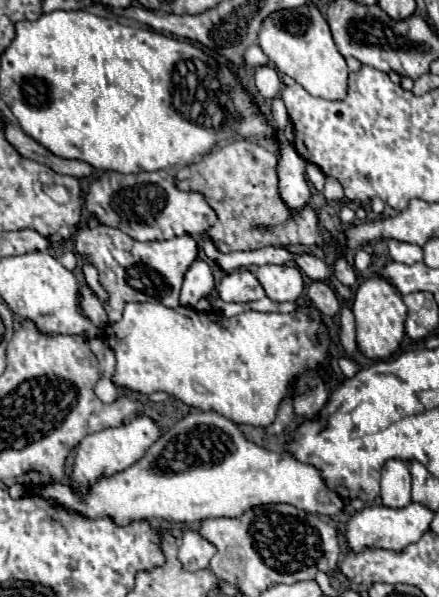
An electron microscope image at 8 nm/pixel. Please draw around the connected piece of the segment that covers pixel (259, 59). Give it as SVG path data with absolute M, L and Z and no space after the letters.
M254 44L254 46L250 46L250 50L246 50L246 54L244 54L244 62L248 64L248 66L266 66L266 64L270 64L270 60L266 58L266 54Z

